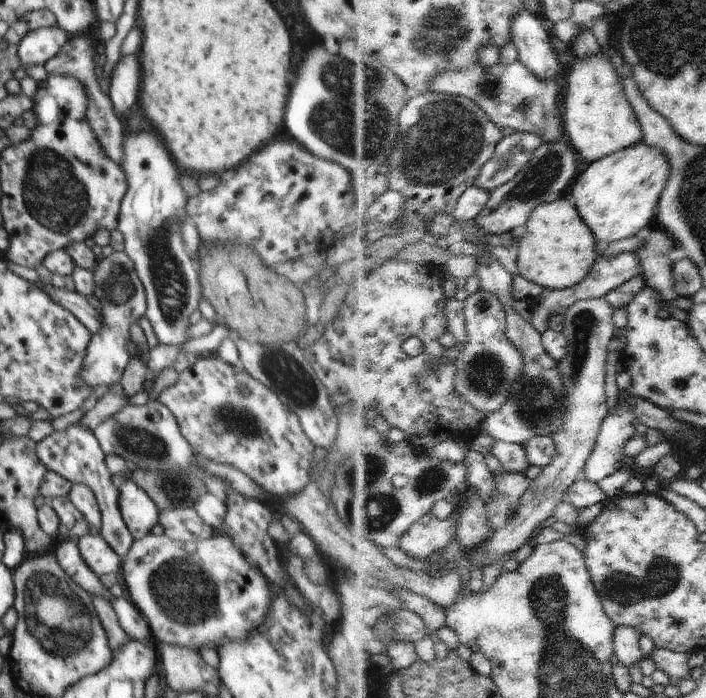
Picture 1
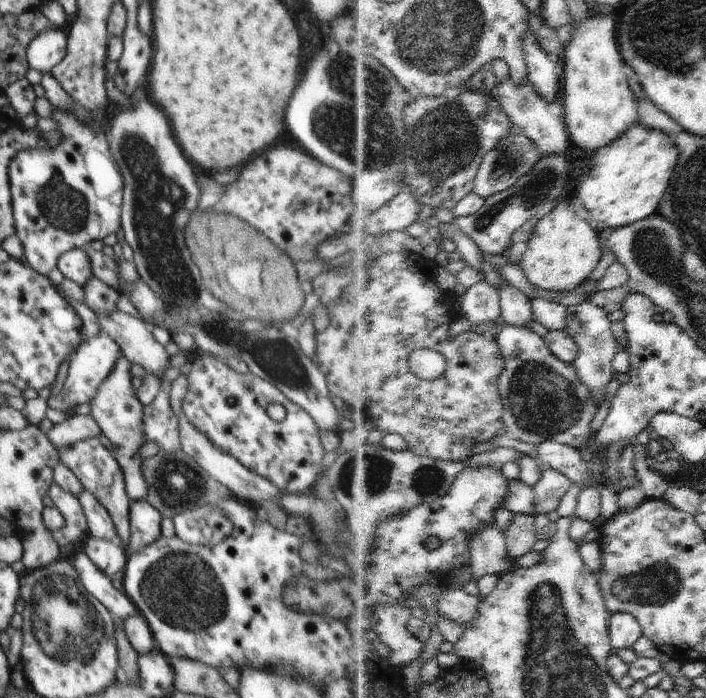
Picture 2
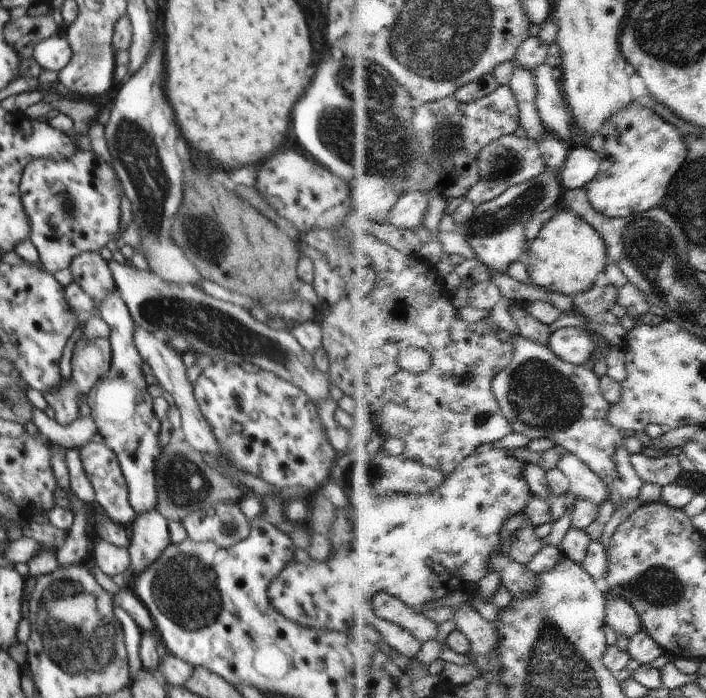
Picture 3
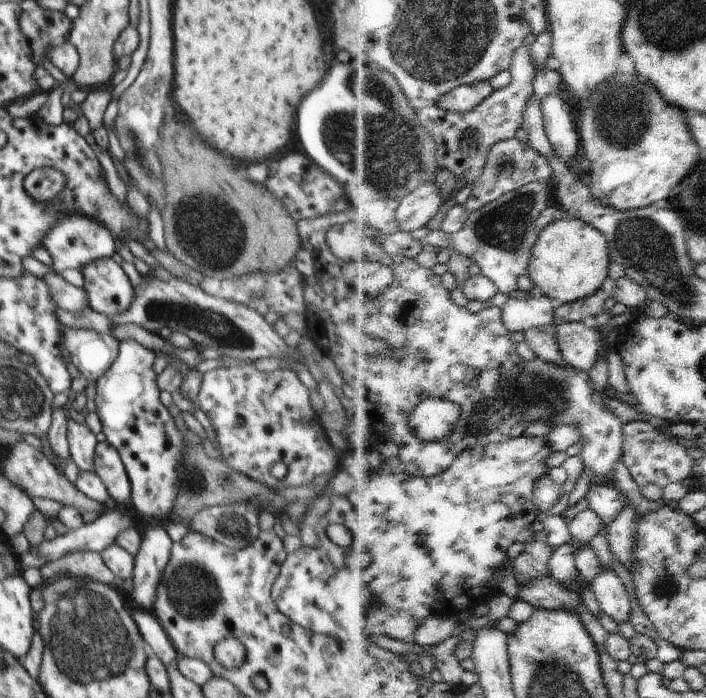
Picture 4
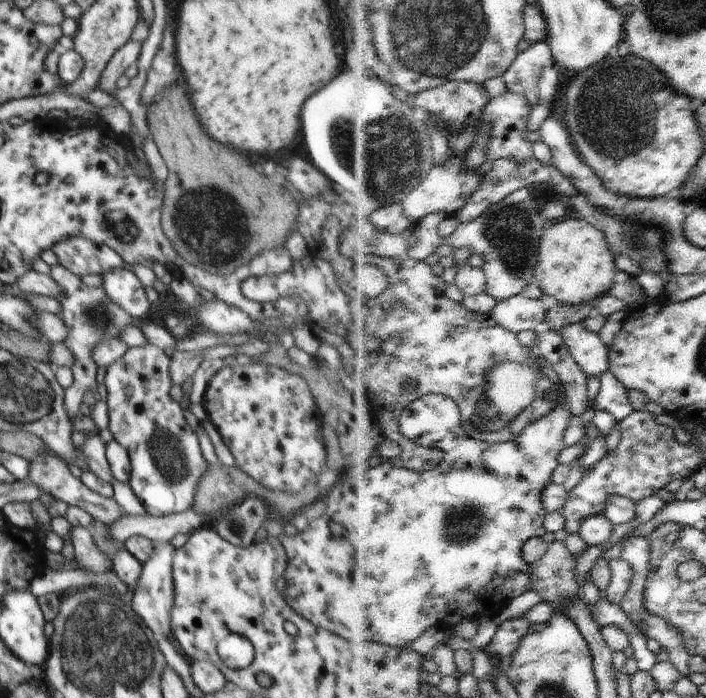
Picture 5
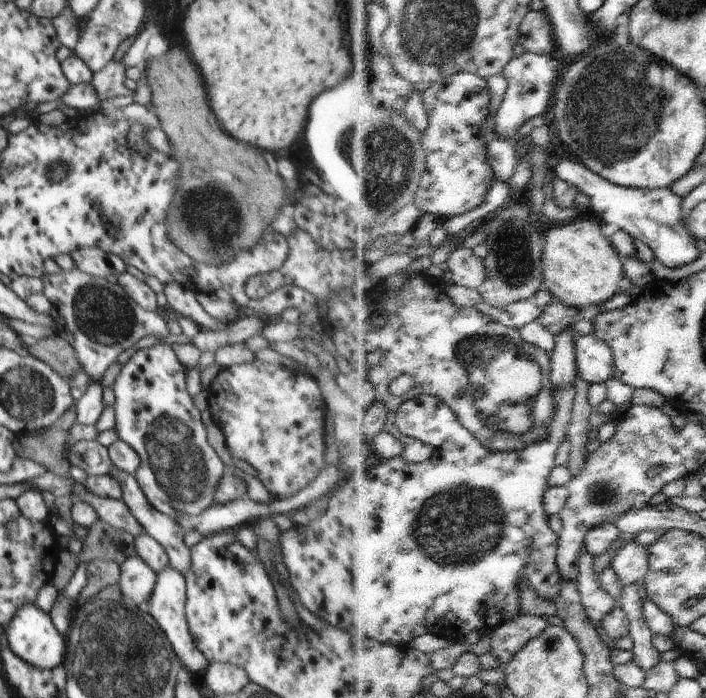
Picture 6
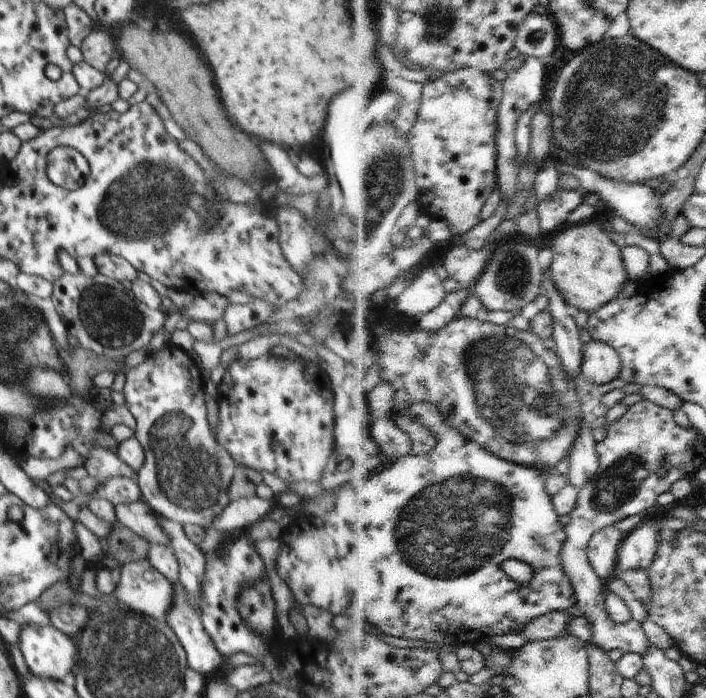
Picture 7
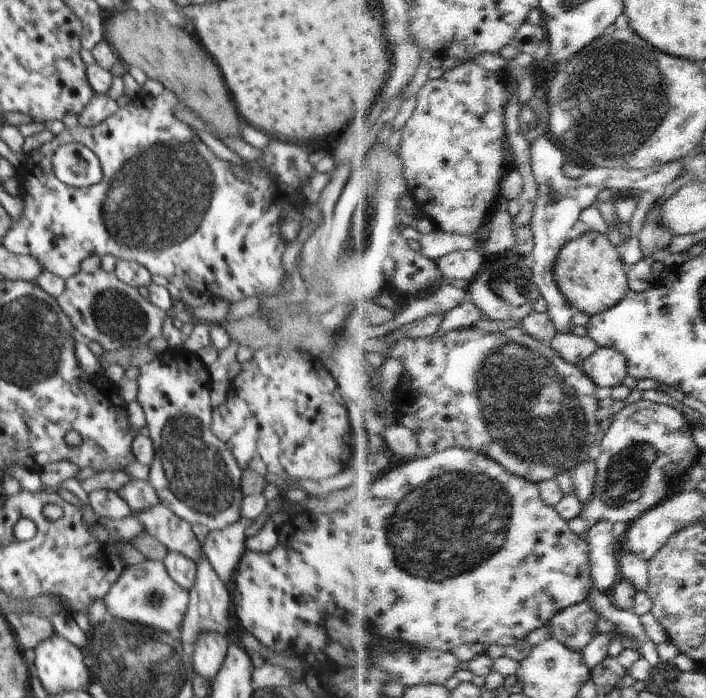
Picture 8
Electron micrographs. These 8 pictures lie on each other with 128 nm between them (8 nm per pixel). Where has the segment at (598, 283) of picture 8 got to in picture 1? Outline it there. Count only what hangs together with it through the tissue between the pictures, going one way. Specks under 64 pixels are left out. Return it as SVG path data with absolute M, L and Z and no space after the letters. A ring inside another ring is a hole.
M563 198L540 206L527 224L528 232L522 240L517 274L545 289L566 290L578 286L590 276L600 255L596 251L598 238L589 223L582 218L574 199Z

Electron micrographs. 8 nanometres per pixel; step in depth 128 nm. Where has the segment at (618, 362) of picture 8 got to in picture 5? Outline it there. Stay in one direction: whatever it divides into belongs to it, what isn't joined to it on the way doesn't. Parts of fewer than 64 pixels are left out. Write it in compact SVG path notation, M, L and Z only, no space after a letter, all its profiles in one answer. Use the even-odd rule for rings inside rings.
M584 322L572 324L560 332L574 359L589 377L601 378L611 370L610 348L602 336L592 332Z

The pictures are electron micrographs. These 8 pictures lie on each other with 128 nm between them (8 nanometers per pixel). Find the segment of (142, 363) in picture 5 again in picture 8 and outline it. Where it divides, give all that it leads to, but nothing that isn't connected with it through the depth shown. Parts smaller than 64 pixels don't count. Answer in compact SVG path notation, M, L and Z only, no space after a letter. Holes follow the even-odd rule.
M176 347L175 350L165 350L160 353L159 356L144 364L140 367L140 374L138 374L138 396L136 401L142 407L144 416L146 417L146 425L150 431L149 438L152 440L152 445L155 451L155 456L152 464L149 465L149 474L147 482L154 488L157 498L159 499L159 505L166 506L170 511L173 511L180 519L190 522L190 524L196 523L206 526L210 531L218 531L228 526L234 525L236 521L241 518L241 511L239 510L240 504L243 500L241 490L241 468L238 467L237 461L234 456L229 452L229 448L225 446L214 434L212 434L211 425L213 422L213 408L210 404L210 392L212 382L210 376L206 371L206 366L202 363L199 356L196 353L189 352L182 347Z

